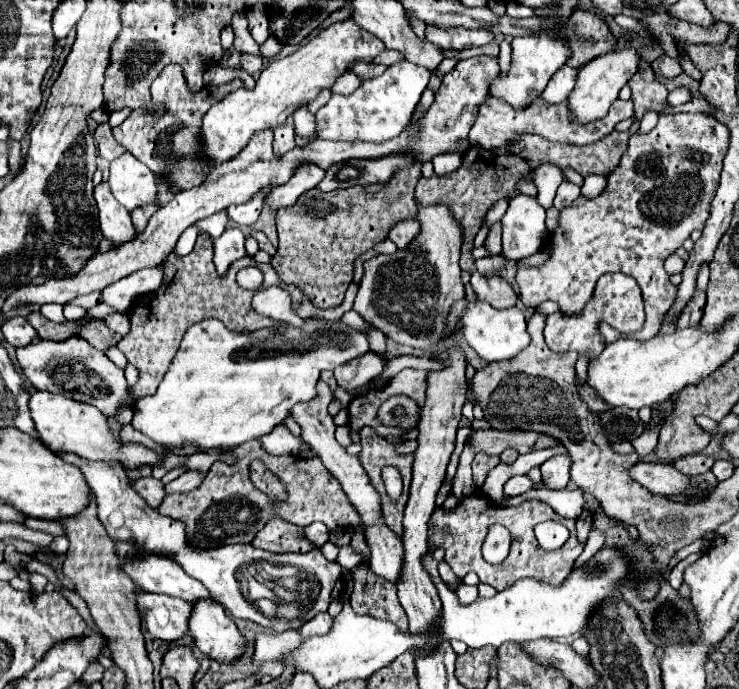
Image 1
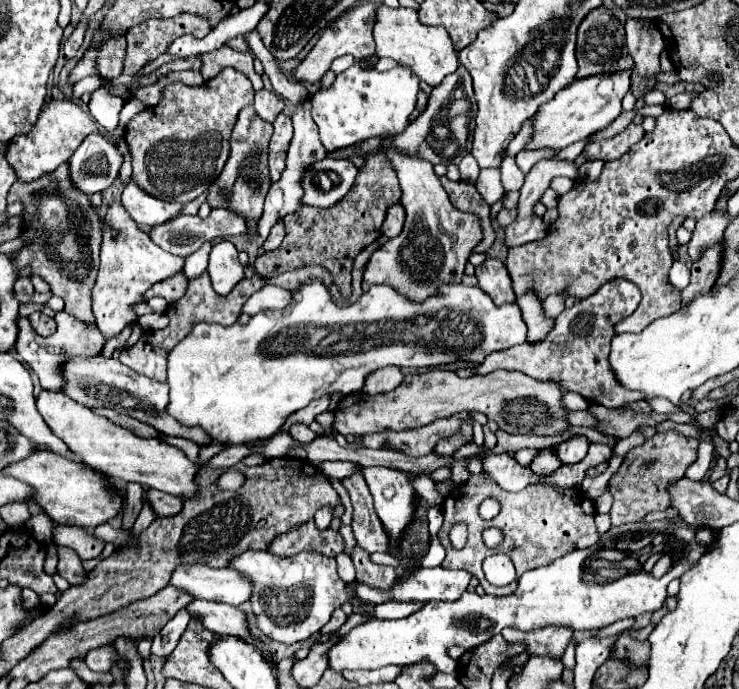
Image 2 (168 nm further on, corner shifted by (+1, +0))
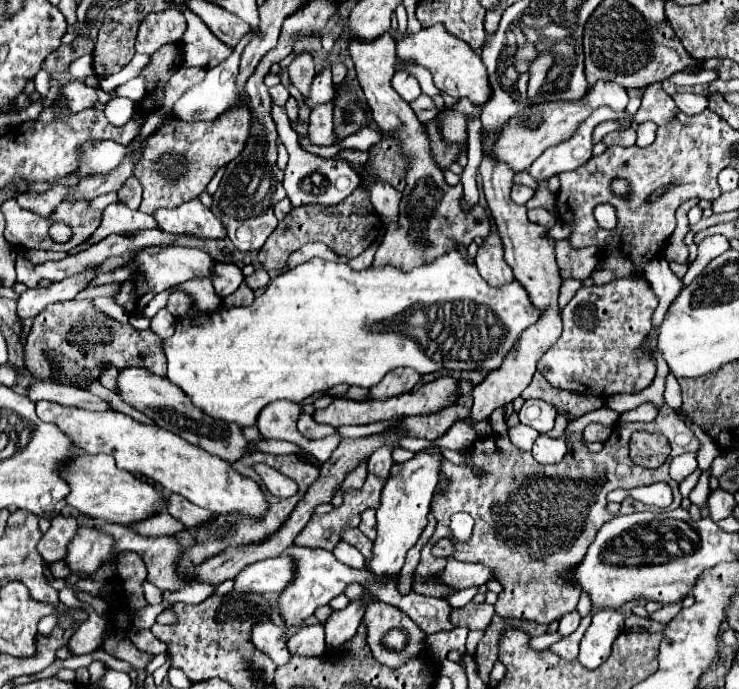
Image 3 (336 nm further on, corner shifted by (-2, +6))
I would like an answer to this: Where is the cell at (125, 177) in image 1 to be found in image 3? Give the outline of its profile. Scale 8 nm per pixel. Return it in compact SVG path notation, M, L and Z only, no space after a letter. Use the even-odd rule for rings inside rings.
M198 198L172 210L158 208L152 216L158 222L158 228L164 232L192 232L198 238L226 238L222 222L210 210L206 210Z

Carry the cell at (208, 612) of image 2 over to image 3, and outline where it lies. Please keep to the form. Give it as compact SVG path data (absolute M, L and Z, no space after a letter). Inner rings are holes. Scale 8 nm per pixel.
M260 620L252 626L250 642L254 644L254 648L264 652L276 664L284 664L290 658L290 652L286 648L286 640L288 640L286 628L276 626L270 620Z

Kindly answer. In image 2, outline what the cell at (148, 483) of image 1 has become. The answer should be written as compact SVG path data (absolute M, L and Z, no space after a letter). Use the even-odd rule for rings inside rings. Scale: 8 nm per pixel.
M147 490L147 498L149 498L153 510L157 512L157 516L175 516L183 508L183 500L179 500L177 496L169 496L165 492Z

